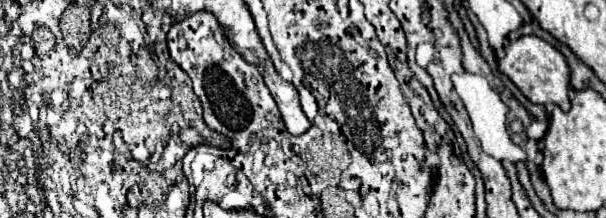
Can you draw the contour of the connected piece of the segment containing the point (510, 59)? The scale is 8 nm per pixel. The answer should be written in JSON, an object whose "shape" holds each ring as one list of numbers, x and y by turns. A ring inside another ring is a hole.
{"shape":[[521,36,519,40,511,42,505,48,505,56,499,60,499,70,525,94,525,98,529,98,533,104,555,104,559,106,563,112,569,110,569,80,571,80,571,70,569,64,565,60,565,56,553,48,549,42,545,42,539,36]]}

